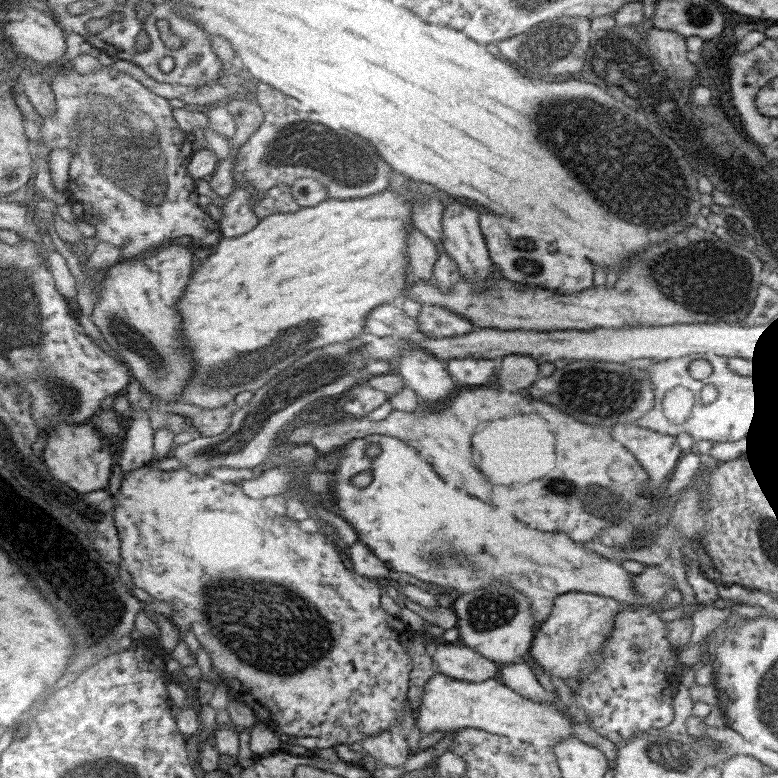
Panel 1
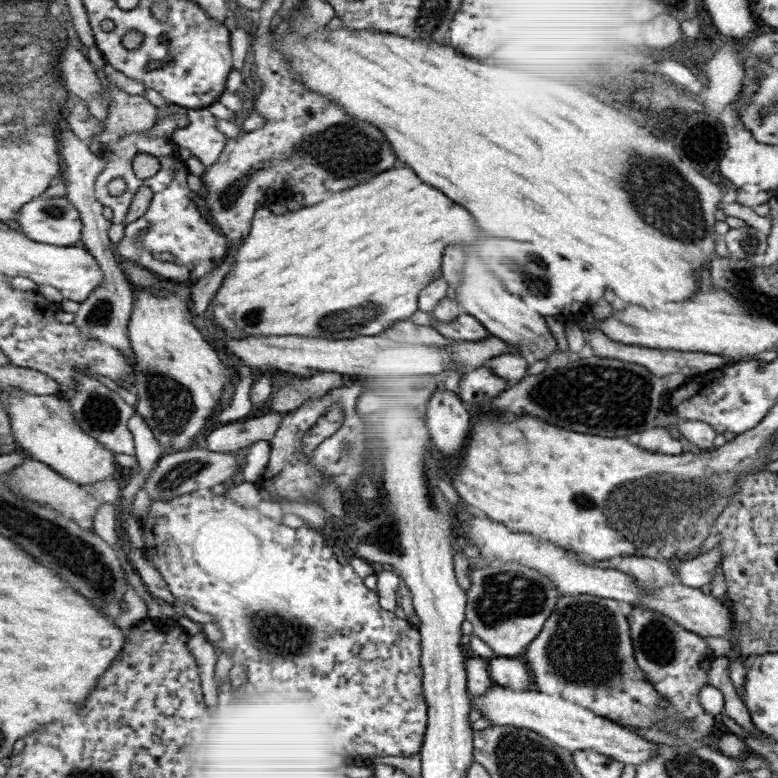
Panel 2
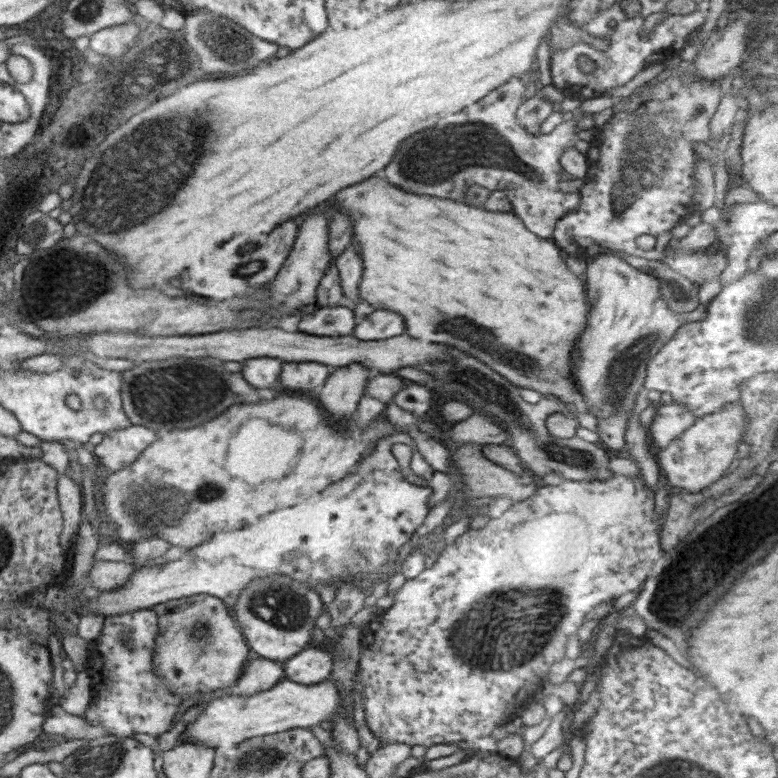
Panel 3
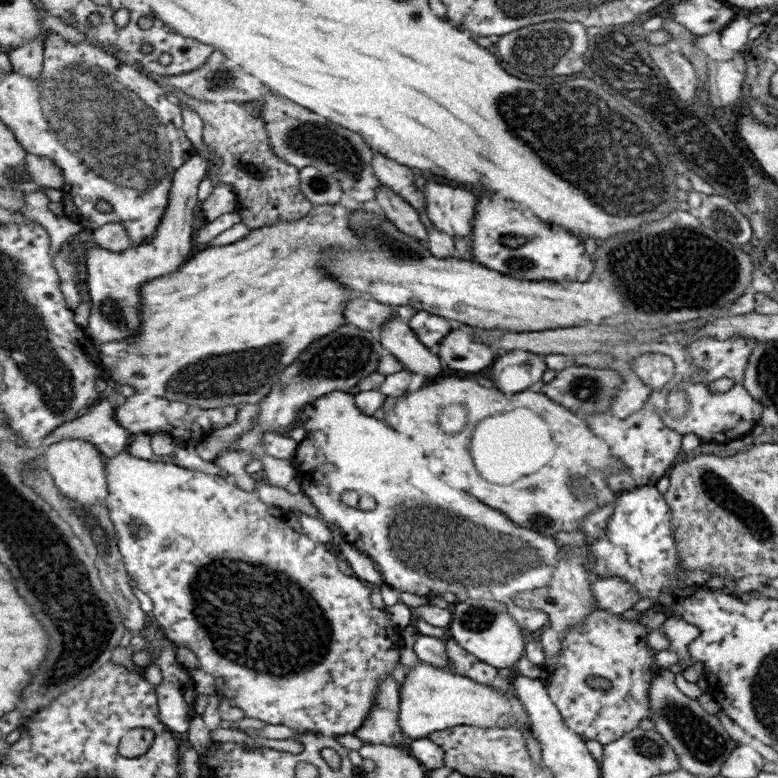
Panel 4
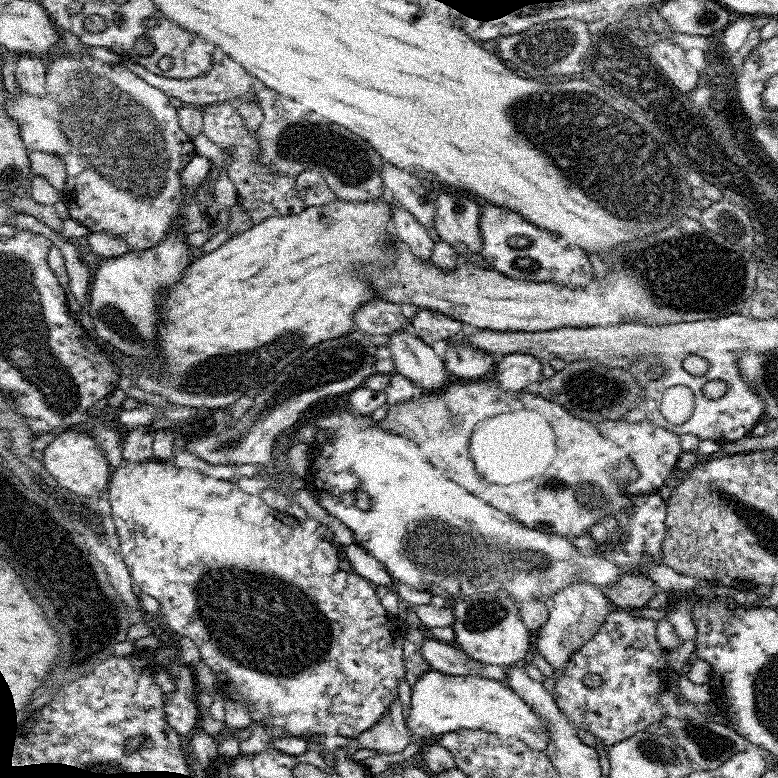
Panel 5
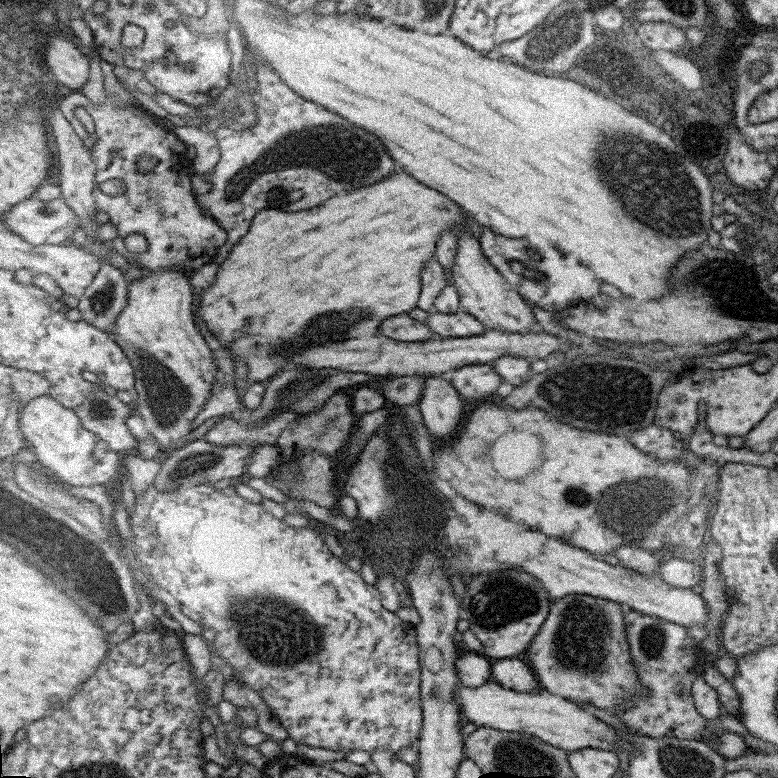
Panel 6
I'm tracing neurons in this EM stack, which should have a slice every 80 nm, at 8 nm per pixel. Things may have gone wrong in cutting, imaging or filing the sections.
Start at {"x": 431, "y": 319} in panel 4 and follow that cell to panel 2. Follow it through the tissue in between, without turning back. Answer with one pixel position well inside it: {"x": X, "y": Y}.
{"x": 466, "y": 328}

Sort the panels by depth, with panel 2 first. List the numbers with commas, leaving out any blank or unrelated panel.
2, 6, 3, 1, 5, 4

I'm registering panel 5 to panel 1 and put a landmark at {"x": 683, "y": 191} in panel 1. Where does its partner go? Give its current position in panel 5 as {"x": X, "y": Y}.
{"x": 683, "y": 191}

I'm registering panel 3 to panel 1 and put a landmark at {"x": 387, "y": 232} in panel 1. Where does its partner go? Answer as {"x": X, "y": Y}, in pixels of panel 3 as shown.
{"x": 390, "y": 232}

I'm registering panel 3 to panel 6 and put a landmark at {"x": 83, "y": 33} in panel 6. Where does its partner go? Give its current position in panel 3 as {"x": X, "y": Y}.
{"x": 694, "y": 33}

